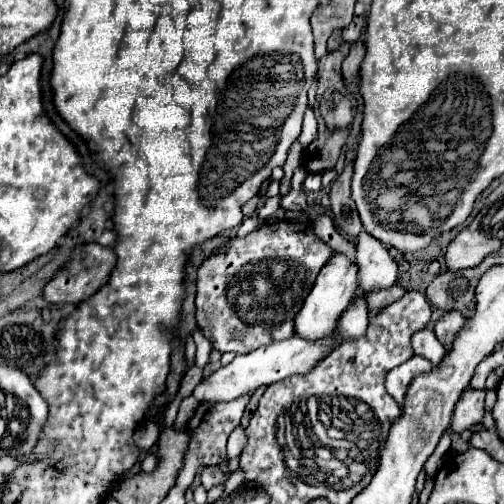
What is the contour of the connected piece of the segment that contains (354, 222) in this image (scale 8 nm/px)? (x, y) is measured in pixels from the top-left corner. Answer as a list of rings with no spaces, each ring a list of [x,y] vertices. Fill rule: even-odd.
[[[346,166],[344,172],[332,182],[330,202],[336,228],[342,234],[348,234],[350,238],[358,238],[358,234],[362,232],[362,222],[354,206],[354,200],[350,198],[350,180],[352,180],[352,166]]]

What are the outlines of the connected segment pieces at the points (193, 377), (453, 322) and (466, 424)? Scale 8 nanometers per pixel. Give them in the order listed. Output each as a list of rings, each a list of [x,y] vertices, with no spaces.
[[[192,366],[192,368],[186,372],[186,376],[184,376],[184,380],[182,380],[182,386],[180,386],[178,394],[182,394],[182,398],[184,398],[184,396],[188,396],[188,394],[198,386],[200,378],[202,378],[202,368]]]
[[[456,310],[444,312],[442,318],[436,322],[436,326],[434,326],[436,338],[444,344],[446,350],[452,346],[456,334],[458,334],[458,330],[464,326],[464,322],[466,322],[466,318],[464,318],[460,312],[456,312]]]
[[[466,388],[466,392],[462,394],[462,398],[458,400],[458,406],[454,410],[454,418],[452,418],[452,430],[454,432],[460,434],[482,420],[484,398],[486,398],[486,390]]]

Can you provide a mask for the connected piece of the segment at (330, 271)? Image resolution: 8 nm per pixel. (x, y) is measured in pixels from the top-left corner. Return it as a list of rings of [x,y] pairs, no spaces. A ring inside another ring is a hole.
[[[334,254],[334,258],[330,258],[330,262],[320,270],[310,294],[304,298],[304,304],[294,318],[294,332],[308,342],[318,342],[318,340],[330,336],[336,330],[342,312],[348,308],[356,286],[358,286],[356,264],[352,264],[346,256]]]

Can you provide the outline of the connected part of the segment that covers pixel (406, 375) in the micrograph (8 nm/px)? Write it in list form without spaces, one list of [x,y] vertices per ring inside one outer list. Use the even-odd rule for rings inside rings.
[[[412,356],[410,360],[406,360],[402,366],[390,370],[390,374],[386,376],[386,390],[392,394],[392,398],[402,406],[404,402],[404,392],[406,386],[410,386],[410,382],[418,376],[424,374],[426,370],[432,370],[432,362],[422,358],[422,356]]]

